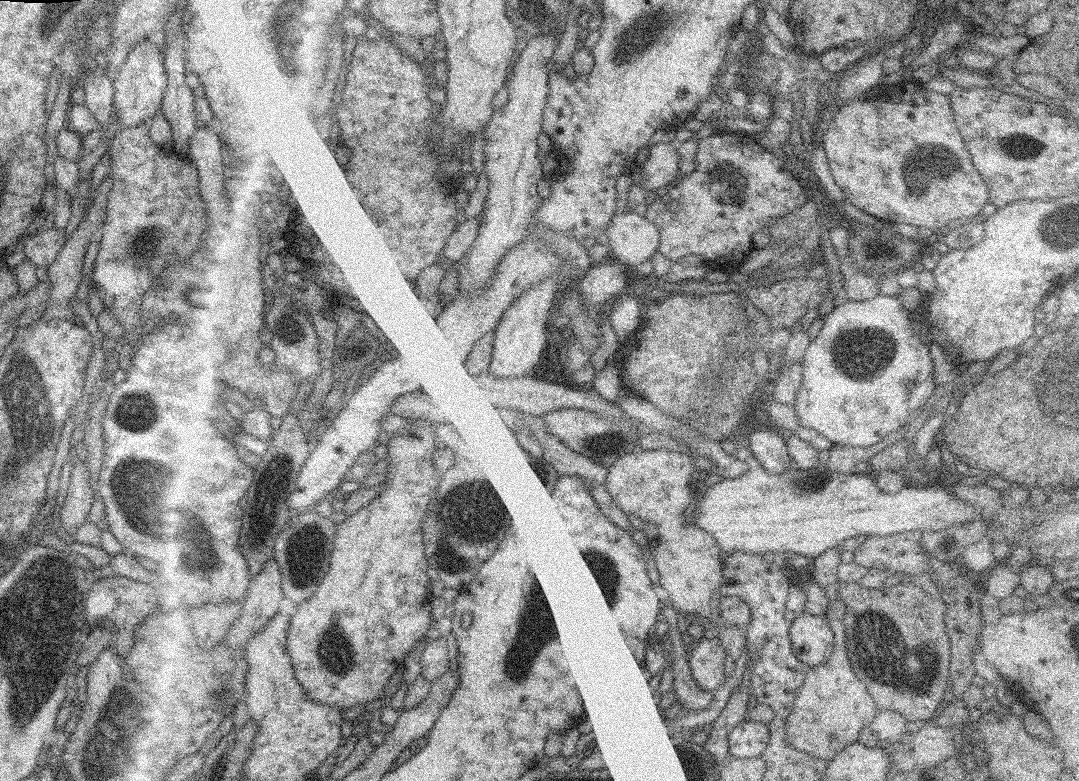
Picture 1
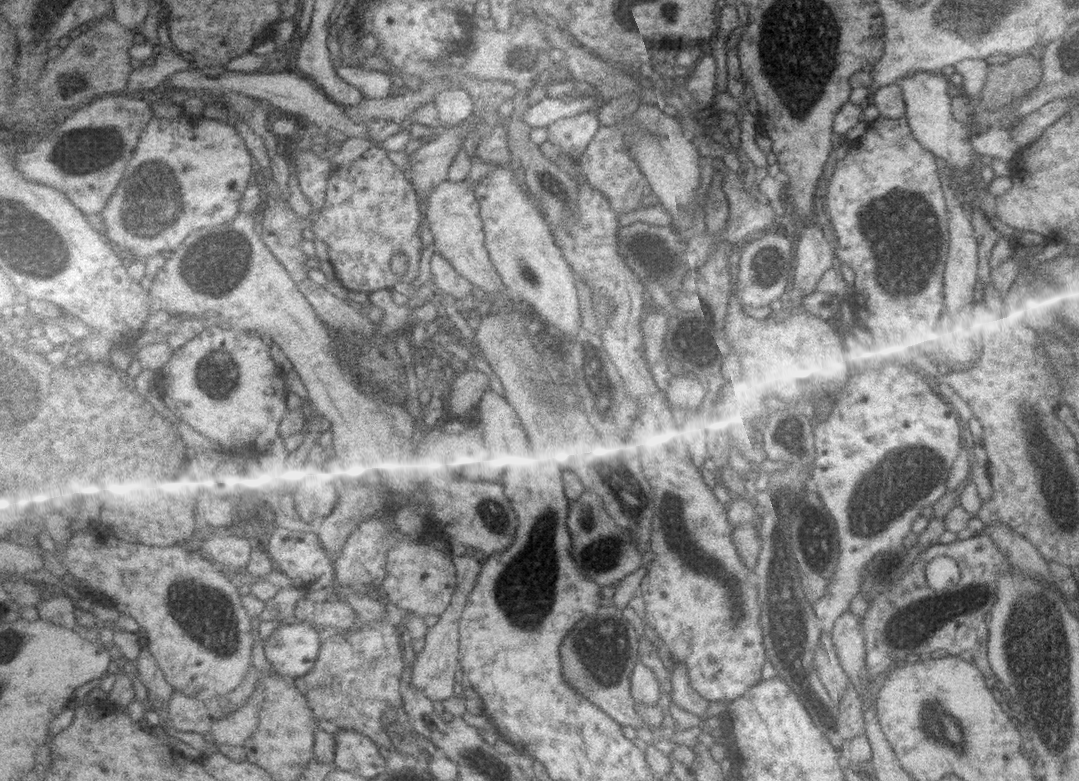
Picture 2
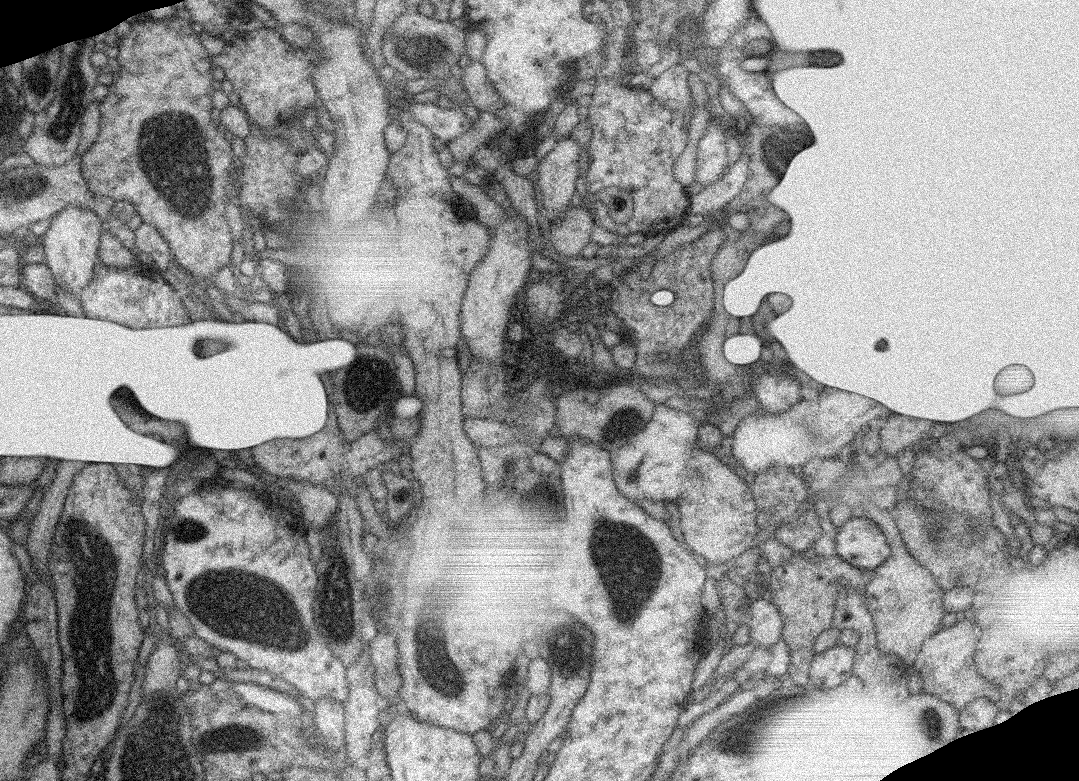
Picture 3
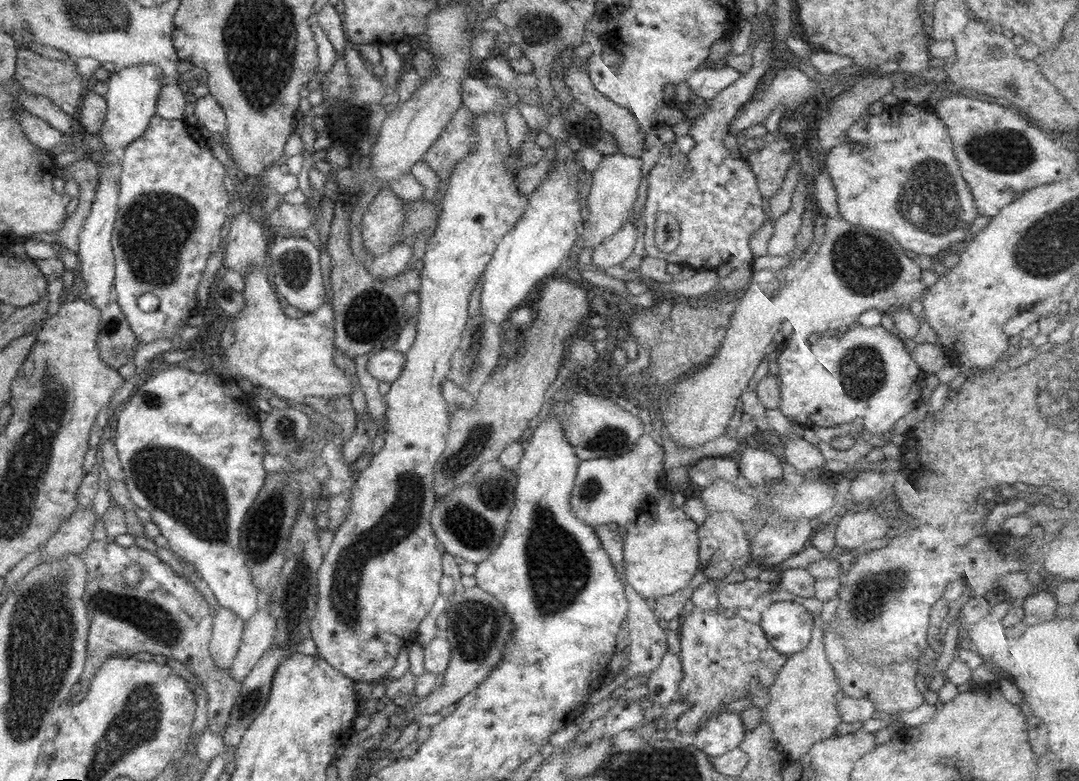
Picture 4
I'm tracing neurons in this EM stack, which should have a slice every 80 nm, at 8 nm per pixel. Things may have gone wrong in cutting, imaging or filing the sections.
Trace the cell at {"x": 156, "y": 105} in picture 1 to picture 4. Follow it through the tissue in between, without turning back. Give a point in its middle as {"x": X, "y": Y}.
{"x": 133, "y": 97}

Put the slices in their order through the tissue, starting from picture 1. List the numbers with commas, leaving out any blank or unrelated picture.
1, 3, 4, 2

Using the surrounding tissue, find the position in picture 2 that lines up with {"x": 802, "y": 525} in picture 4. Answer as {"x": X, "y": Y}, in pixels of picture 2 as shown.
{"x": 279, "y": 548}

